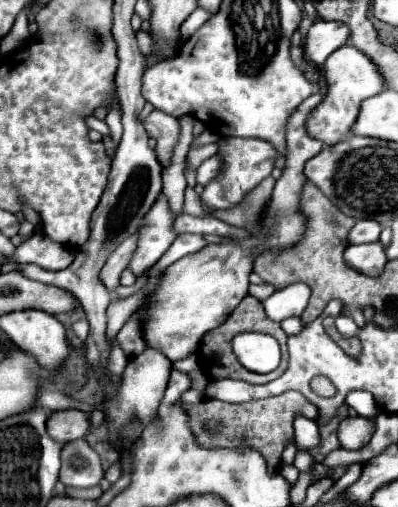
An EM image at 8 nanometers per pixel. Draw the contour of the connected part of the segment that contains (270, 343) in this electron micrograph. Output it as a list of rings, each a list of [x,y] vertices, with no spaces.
[[[240,333],[232,341],[238,361],[254,373],[268,373],[280,365],[278,341],[272,335]]]

